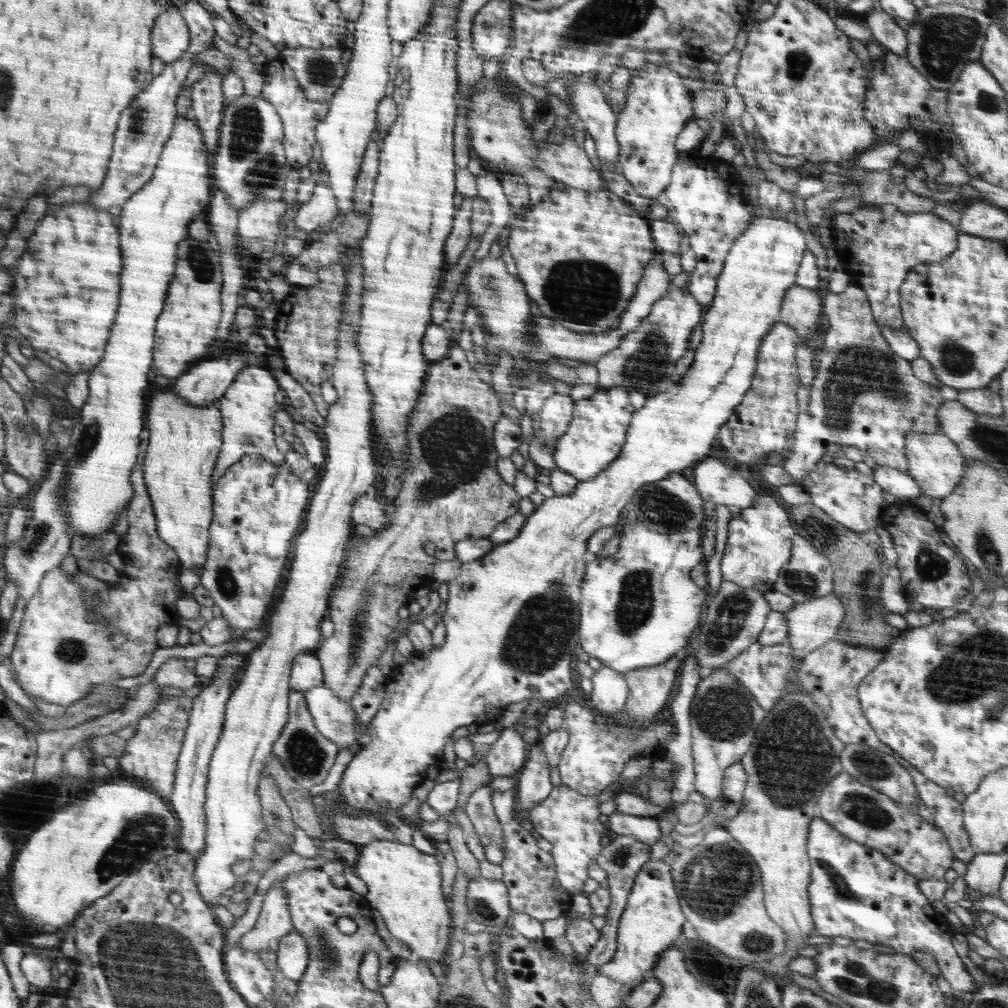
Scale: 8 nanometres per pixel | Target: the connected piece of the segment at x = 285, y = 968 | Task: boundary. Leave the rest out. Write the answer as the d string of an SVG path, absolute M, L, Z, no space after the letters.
M293 930L275 942L274 951L277 969L286 978L299 981L308 965L308 947L304 937Z

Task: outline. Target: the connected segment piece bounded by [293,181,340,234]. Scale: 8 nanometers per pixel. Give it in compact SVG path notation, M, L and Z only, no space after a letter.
M326 181L326 184L318 184L314 194L308 200L308 204L304 204L296 215L296 228L304 230L304 232L314 233L316 229L322 228L330 221L334 221L339 214L339 205L335 197L332 187Z

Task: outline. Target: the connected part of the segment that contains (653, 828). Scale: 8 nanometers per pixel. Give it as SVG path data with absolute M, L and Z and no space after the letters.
M610 814L607 829L614 833L636 837L638 842L651 846L660 838L660 828L654 817L638 817L626 814Z

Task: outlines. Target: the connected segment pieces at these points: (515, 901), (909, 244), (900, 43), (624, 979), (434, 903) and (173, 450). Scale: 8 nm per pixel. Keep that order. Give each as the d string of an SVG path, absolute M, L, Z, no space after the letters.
M510 775L494 777L489 782L491 805L494 815L498 817L502 841L506 847L506 856L500 864L504 874L501 882L506 884L510 892L512 913L523 912L539 921L554 920L570 911L573 893L558 882L555 858L550 858L549 852L542 852L526 828L516 822L516 781L516 775Z
M859 206L851 213L836 213L829 226L842 269L852 281L860 284L862 289L865 290L875 321L882 327L889 326L890 329L904 329L899 288L907 277L909 270L922 262L925 264L943 262L946 257L957 249L959 235L952 224L932 212L905 213L897 210L893 215L884 217L880 208L868 206Z
M871 10L864 20L868 23L875 42L894 54L905 56L908 42L906 31L897 25L895 18L884 12Z
M656 856L640 869L619 920L616 955L610 962L599 966L598 973L619 984L630 985L632 990L640 985L642 974L654 969L660 957L674 947L682 926L688 923L678 904L679 898L676 898L678 892L674 892L673 877L670 876L670 864Z
M376 840L375 842L368 843L368 845L365 845L361 848L359 854L357 854L356 860L357 864L355 865L355 874L359 876L368 887L368 894L365 896L365 898L368 899L368 903L372 905L373 909L376 909L378 912L380 912L392 936L406 943L408 948L410 948L410 951L412 951L414 958L421 961L432 960L436 962L436 964L446 966L446 962L443 964L442 960L445 960L444 956L446 956L446 950L448 950L448 934L450 934L450 912L448 912L448 906L446 906L446 900L444 900L445 896L442 896L442 890L440 890L440 864L438 864L438 860L436 860L434 856L428 856L428 854L419 852L412 845L408 846L408 844L391 842L390 840Z
M171 387L159 388L152 401L148 402L147 451L144 461L144 475L148 480L148 491L155 505L159 537L168 543L179 555L185 569L196 569L199 573L207 562L209 547L209 526L213 517L213 478L215 466L223 444L223 418L220 408L213 403L204 408L192 406L178 398Z

